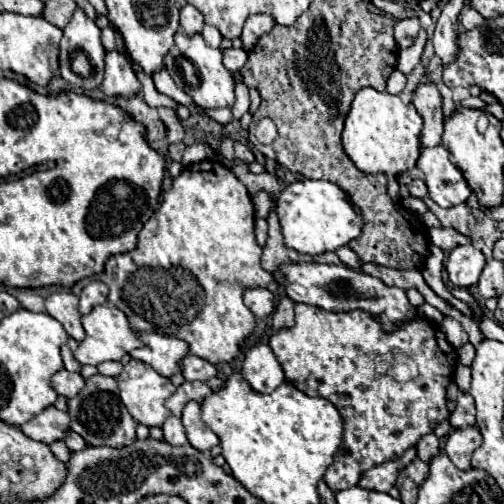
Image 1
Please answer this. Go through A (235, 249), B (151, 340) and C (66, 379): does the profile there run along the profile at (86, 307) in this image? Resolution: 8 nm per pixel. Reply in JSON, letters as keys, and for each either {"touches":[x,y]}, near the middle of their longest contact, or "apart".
{"A":{"touches":[108,289]},"B":"apart","C":"apart"}

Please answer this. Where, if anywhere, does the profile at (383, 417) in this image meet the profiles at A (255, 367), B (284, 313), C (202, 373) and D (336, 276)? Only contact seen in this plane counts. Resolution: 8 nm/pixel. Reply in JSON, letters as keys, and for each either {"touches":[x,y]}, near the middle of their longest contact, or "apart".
{"A":{"touches":[277,359]},"B":{"touches":[294,320]},"C":"apart","D":{"touches":[356,309]}}

